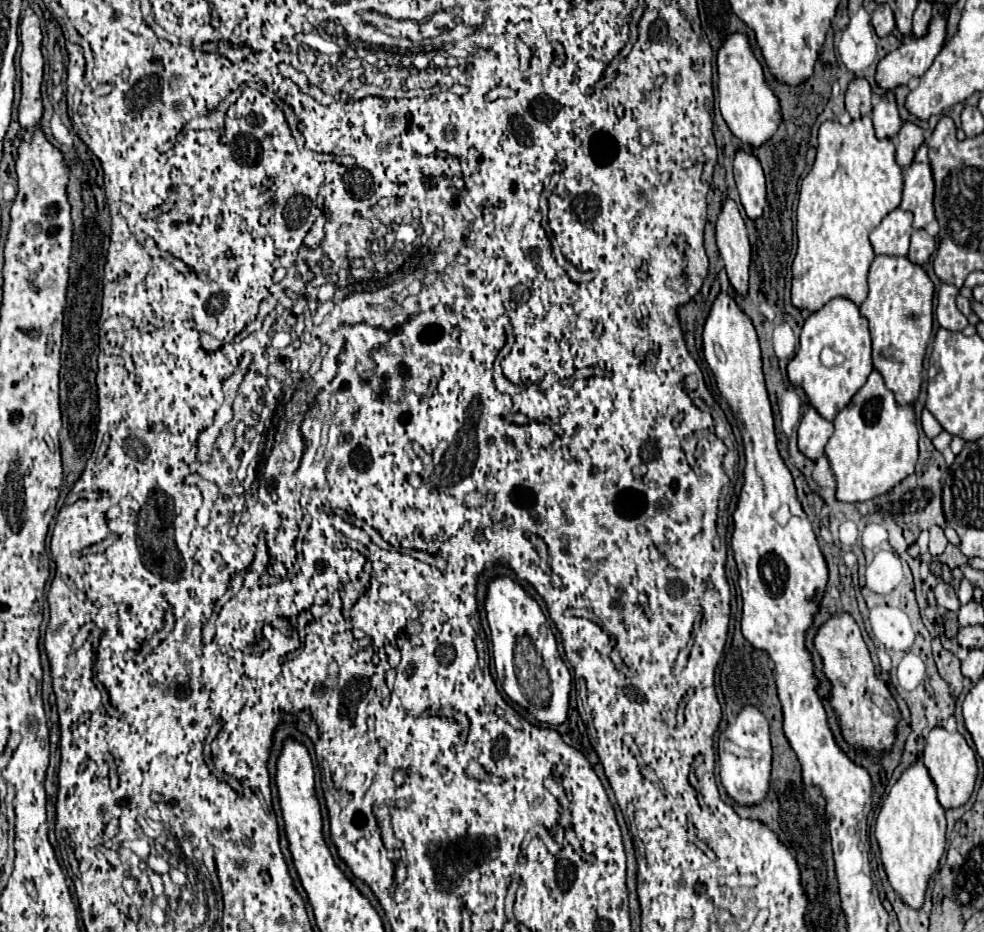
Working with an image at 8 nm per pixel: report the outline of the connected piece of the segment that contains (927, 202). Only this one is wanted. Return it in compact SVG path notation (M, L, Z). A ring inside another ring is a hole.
M912 161L904 169L904 193L900 207L914 213L916 229L924 229L934 219L934 179L928 163Z

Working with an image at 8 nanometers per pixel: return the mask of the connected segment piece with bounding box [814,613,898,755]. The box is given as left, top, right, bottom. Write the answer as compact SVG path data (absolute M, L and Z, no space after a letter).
M848 613L828 619L814 637L814 645L824 661L824 673L832 683L830 705L838 715L844 739L870 755L882 755L892 749L898 723L896 703L890 699L886 685L874 673L874 663L856 621Z

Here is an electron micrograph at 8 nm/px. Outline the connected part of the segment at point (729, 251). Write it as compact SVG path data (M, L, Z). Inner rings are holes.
M726 201L722 205L722 213L718 217L716 227L716 243L720 249L720 257L724 261L724 269L728 273L730 285L742 297L748 295L748 267L750 267L750 241L746 233L744 219L734 201Z

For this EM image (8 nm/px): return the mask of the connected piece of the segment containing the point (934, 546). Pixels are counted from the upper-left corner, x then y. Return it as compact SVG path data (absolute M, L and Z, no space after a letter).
M938 525L930 527L930 555L934 555L934 557L942 555L946 545L948 545L948 539L944 537L942 527L938 527Z

